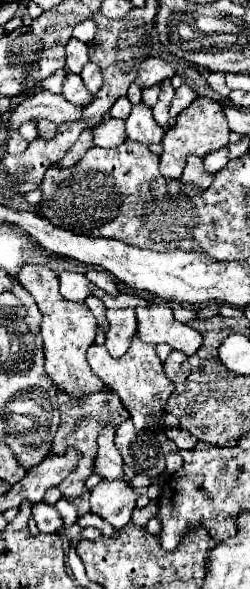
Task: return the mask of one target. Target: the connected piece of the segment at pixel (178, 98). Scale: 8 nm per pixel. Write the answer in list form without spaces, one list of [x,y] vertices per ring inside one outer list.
[[[181,84],[177,90],[175,90],[175,98],[173,98],[173,102],[171,102],[171,118],[169,118],[169,124],[167,124],[167,128],[173,124],[173,120],[175,120],[175,116],[183,110],[183,108],[187,108],[193,100],[197,98],[197,92],[195,92],[195,88],[193,86],[189,86],[189,84]]]

